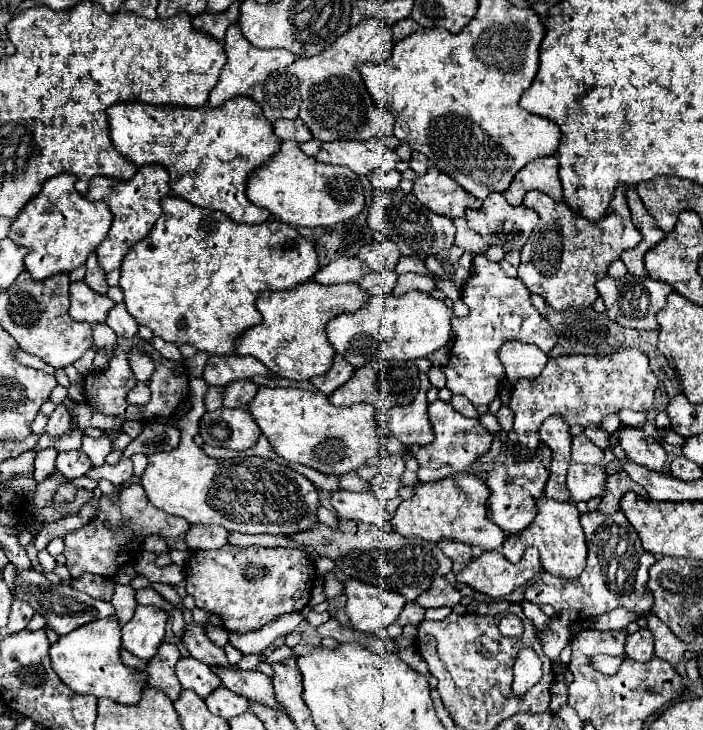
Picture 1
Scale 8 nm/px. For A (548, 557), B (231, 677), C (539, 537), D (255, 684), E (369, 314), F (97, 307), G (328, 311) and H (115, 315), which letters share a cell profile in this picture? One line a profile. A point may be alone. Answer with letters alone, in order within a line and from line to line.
A C
B D
E
F
G
H

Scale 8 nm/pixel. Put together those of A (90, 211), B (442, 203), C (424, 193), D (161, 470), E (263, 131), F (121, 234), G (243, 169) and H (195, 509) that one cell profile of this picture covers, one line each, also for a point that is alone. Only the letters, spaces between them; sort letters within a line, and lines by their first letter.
A
B C
D H
E G
F

